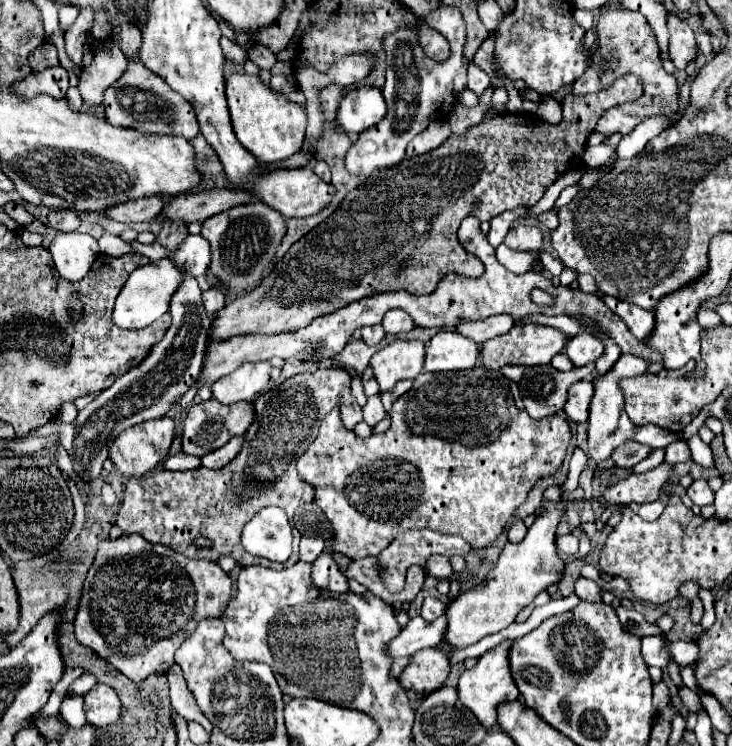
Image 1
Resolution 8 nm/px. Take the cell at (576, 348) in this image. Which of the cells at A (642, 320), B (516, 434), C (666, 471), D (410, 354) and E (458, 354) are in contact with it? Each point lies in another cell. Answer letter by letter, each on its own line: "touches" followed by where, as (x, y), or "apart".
A: apart
B: apart
C: apart
D: apart
E: apart

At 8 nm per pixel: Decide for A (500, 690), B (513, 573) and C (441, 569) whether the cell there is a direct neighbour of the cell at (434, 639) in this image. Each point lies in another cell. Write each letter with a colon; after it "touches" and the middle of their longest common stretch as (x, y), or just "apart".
A: apart
B: touches (447, 626)
C: apart

